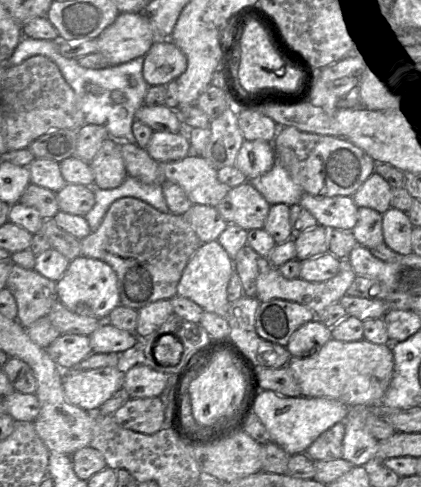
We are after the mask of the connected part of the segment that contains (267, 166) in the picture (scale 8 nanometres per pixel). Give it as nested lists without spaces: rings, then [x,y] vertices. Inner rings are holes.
[[[244,140],[234,166],[248,179],[267,173],[275,164],[273,144],[265,141]]]

